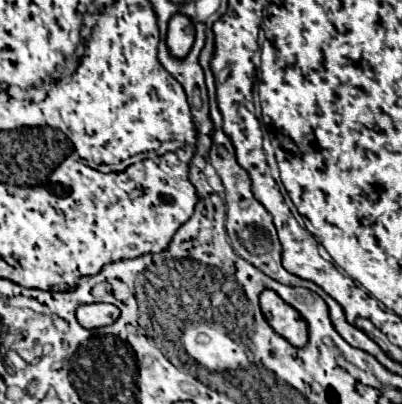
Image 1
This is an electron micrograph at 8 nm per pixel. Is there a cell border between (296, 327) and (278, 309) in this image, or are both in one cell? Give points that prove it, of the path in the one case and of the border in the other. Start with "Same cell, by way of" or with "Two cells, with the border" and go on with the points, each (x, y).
Same cell, by way of (288, 318)

